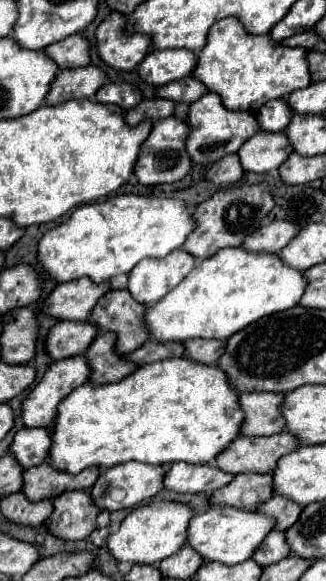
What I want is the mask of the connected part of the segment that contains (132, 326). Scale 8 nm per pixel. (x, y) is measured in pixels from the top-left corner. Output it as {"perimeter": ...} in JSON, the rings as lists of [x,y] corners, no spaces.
{"perimeter":[[[109,290],[91,310],[89,322],[101,332],[115,332],[115,352],[125,356],[147,340],[147,332],[141,324],[143,310],[143,304],[135,304],[127,290]]]}

